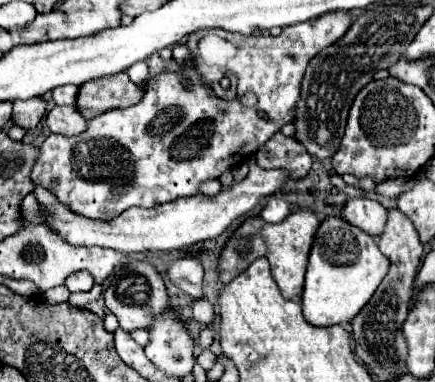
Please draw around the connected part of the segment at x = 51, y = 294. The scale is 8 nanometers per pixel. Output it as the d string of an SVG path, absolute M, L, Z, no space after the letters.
M56 286L56 288L48 290L48 292L44 292L42 296L44 296L44 302L46 304L62 304L62 302L68 300L70 292L68 292L66 286Z

